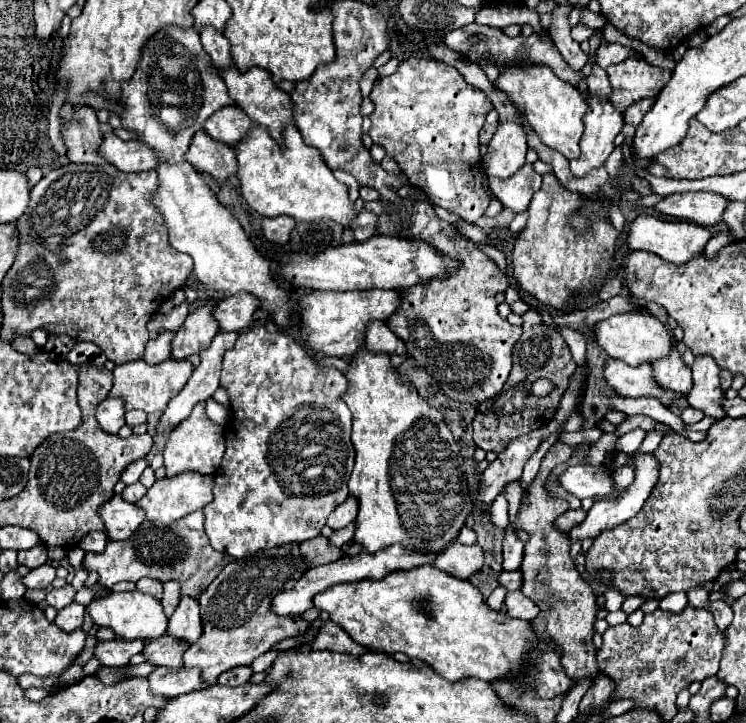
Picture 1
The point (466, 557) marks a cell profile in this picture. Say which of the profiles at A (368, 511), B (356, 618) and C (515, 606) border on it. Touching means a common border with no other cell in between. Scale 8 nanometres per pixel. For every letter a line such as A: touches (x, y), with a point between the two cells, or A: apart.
A: touches (447, 545)
B: touches (447, 573)
C: apart

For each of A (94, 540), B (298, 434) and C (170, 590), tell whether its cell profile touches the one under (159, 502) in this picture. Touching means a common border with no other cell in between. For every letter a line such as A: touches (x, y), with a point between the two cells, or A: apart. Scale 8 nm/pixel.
A: apart
B: touches (212, 492)
C: apart

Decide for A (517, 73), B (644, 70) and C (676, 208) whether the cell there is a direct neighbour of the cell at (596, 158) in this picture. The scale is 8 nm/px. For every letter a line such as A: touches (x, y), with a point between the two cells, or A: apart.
A: touches (583, 130)
B: touches (615, 108)
C: apart

